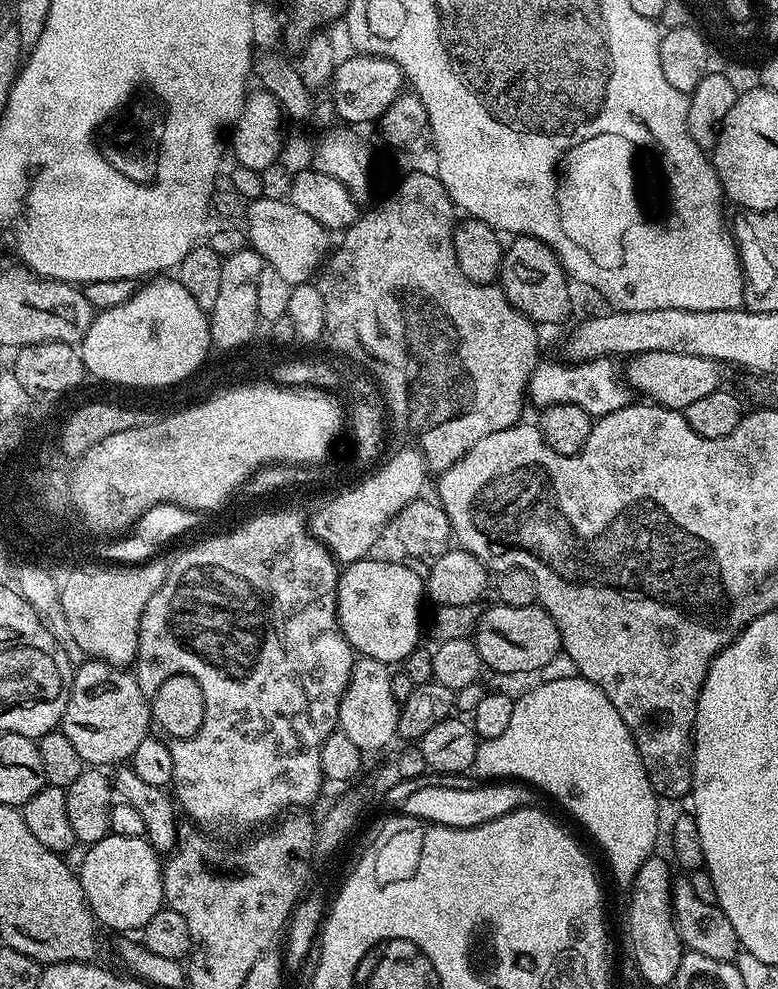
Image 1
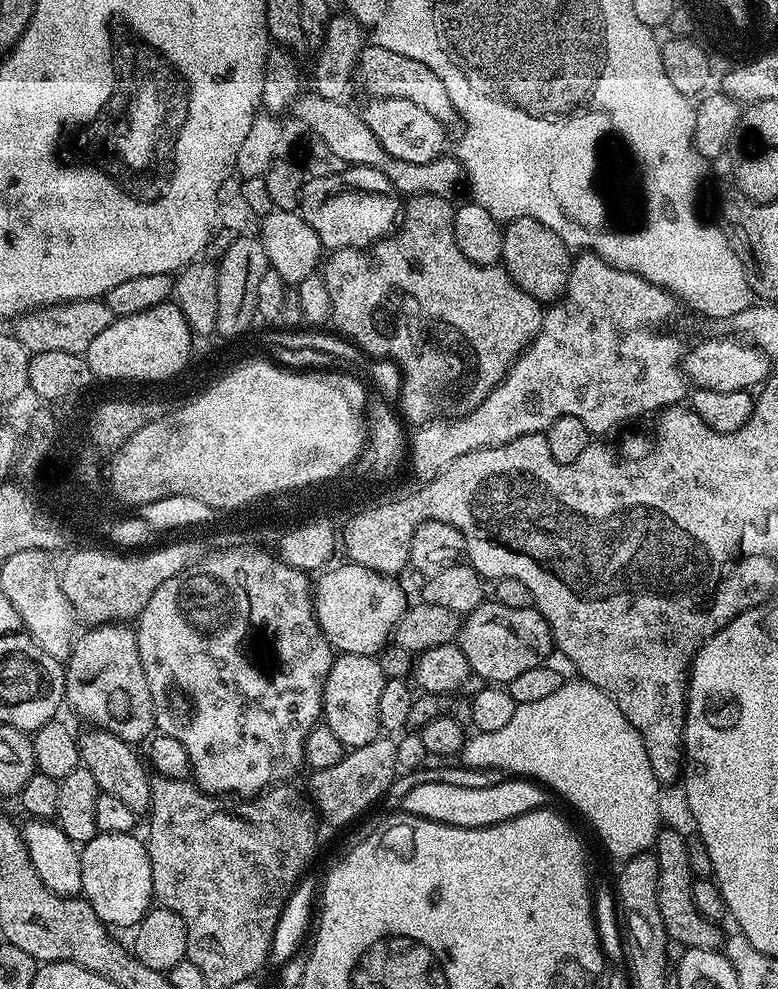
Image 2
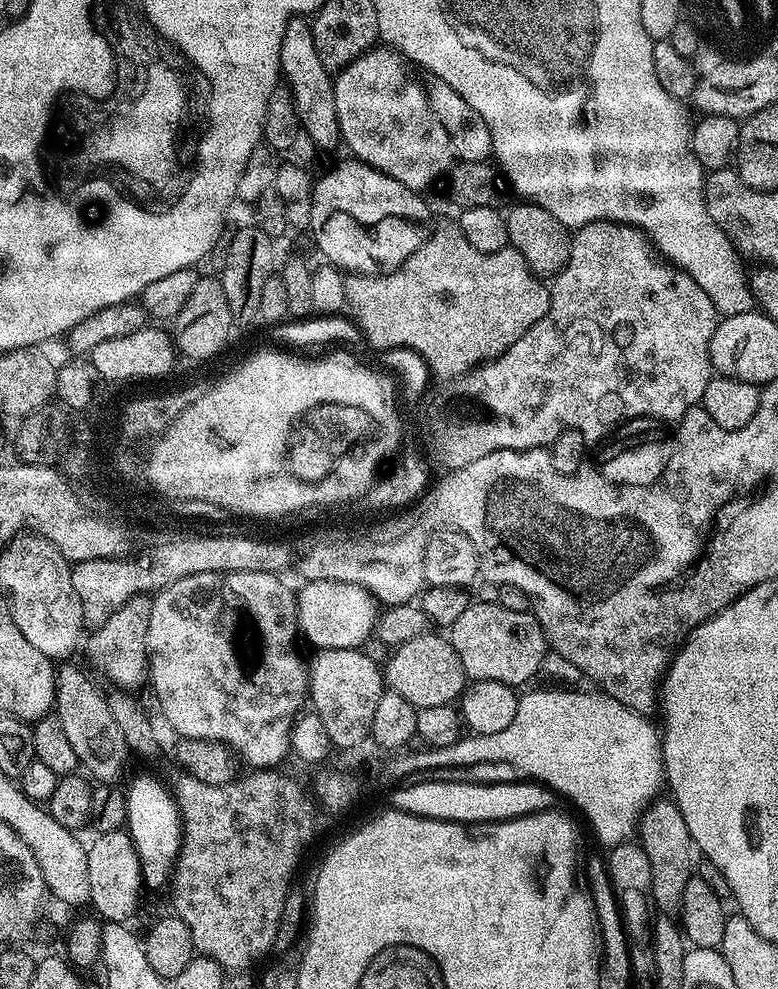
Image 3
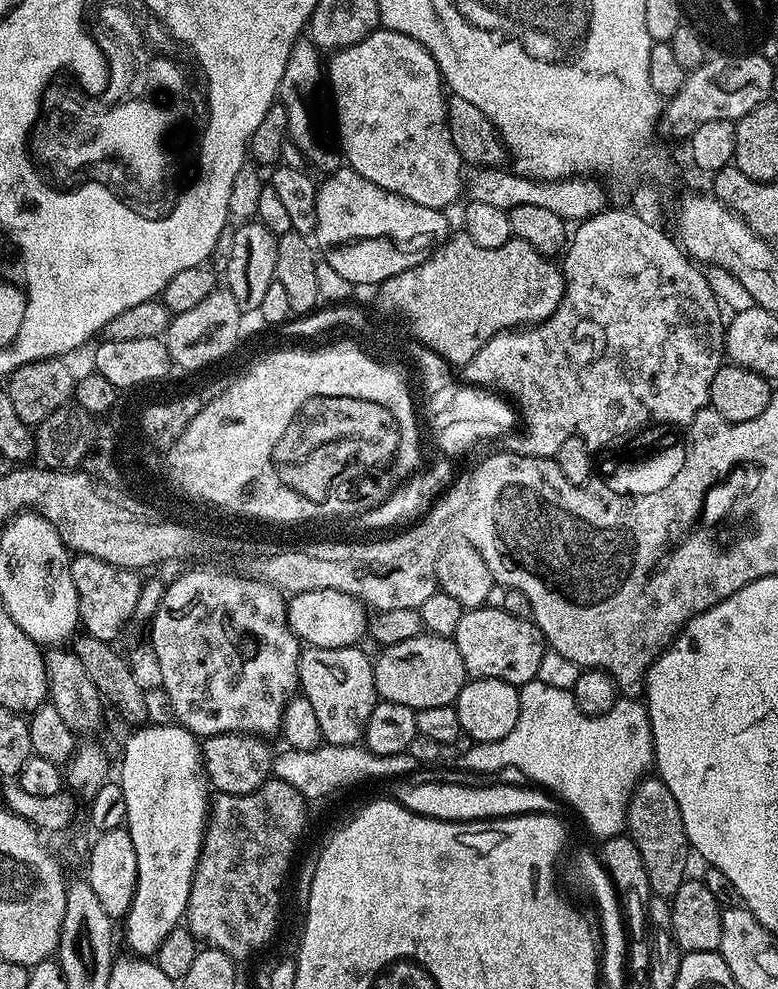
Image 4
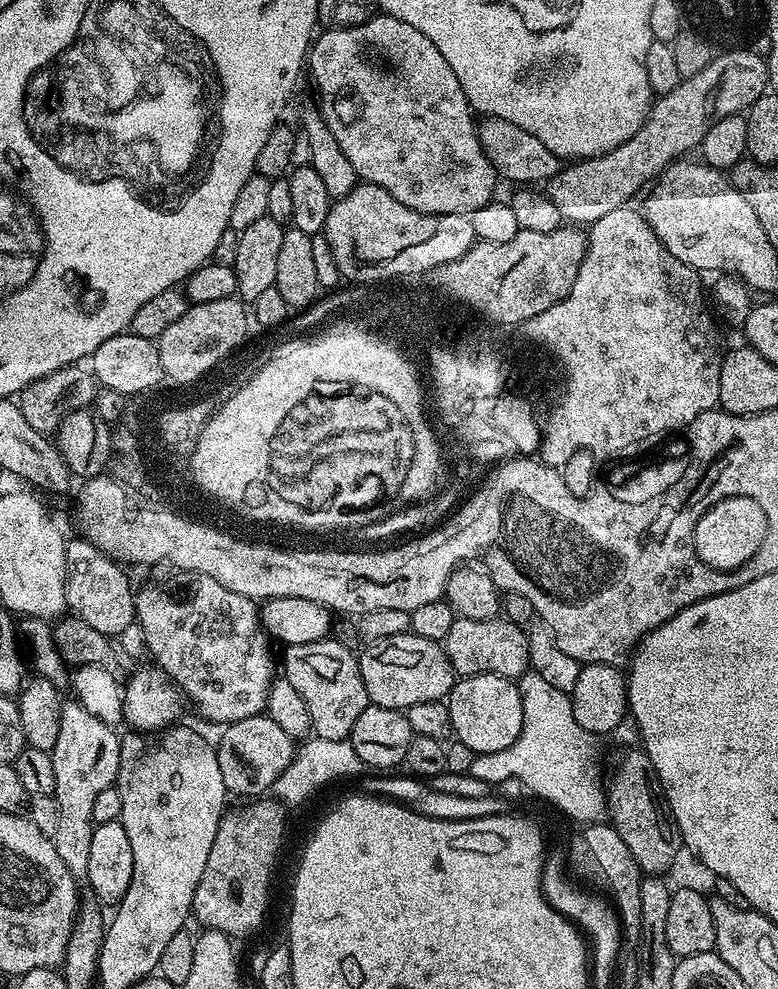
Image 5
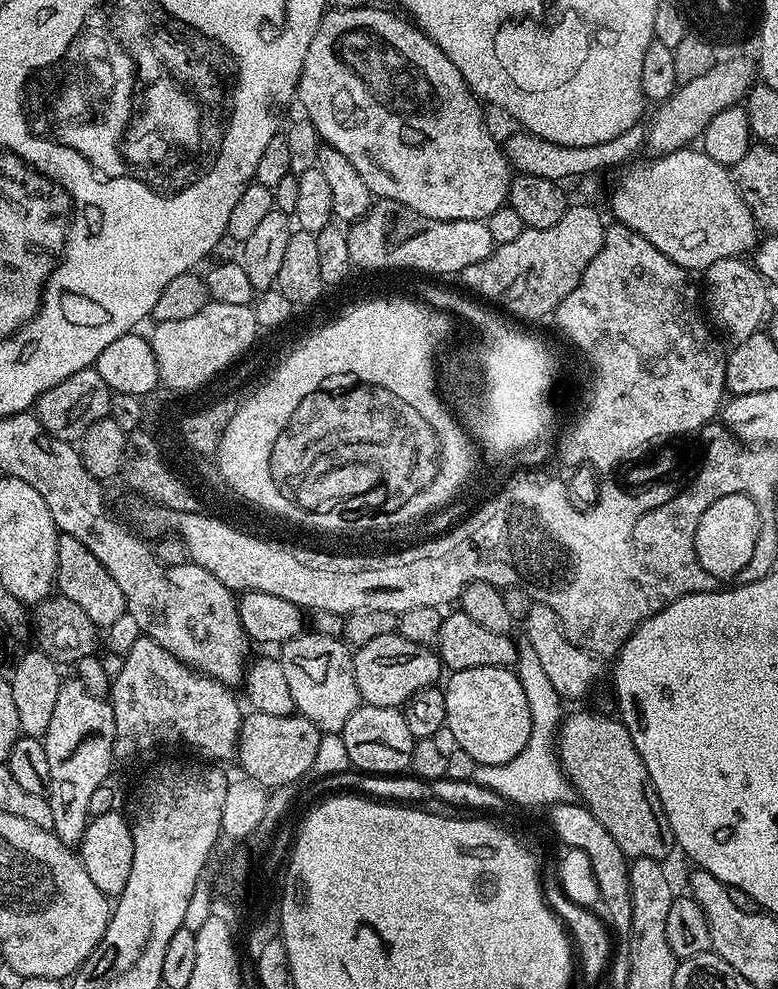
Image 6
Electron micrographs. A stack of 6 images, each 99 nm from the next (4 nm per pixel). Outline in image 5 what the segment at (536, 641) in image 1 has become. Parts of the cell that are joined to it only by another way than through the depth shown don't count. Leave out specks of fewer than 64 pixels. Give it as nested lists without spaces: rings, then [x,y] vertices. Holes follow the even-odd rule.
[[[461,616],[456,619],[454,626],[450,626],[450,634],[446,634],[442,647],[452,663],[453,672],[460,678],[494,674],[515,681],[530,668],[527,631],[521,625],[503,618],[471,620]]]

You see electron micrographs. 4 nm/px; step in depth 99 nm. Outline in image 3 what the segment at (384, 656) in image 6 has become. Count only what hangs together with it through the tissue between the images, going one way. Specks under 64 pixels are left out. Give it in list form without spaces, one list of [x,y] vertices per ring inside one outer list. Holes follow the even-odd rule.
[[[425,634],[418,638],[410,638],[410,642],[399,645],[393,651],[386,665],[386,684],[391,691],[400,692],[406,702],[410,702],[418,710],[426,706],[442,706],[459,701],[465,687],[464,667],[454,650],[451,639]]]

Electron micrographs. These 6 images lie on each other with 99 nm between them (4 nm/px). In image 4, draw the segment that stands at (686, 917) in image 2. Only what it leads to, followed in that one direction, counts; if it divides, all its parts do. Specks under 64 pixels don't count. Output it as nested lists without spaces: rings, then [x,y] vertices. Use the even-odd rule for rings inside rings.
[[[645,778],[636,785],[628,800],[628,822],[626,835],[638,846],[642,862],[646,866],[646,878],[652,896],[670,898],[682,886],[688,868],[690,845],[688,835],[682,826],[682,814],[674,794],[659,778]]]

